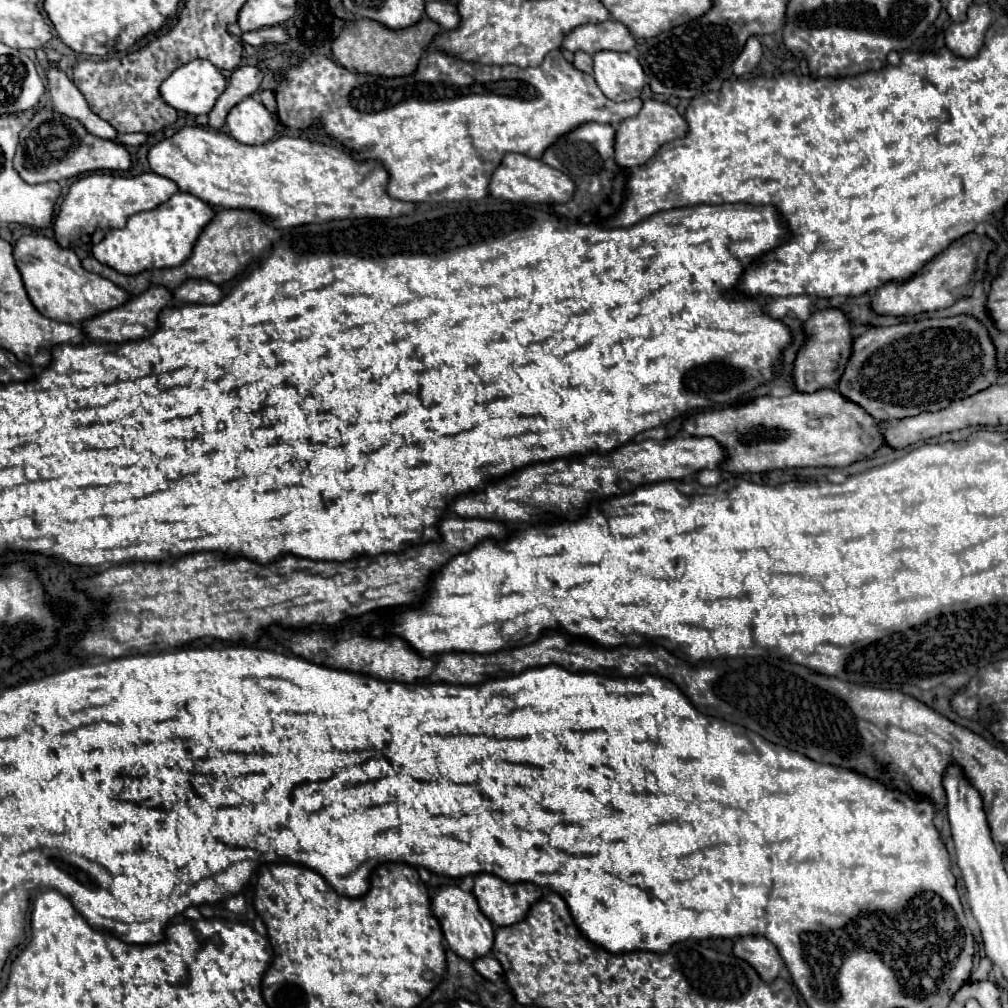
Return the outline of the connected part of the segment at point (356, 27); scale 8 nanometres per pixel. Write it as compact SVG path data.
M423 17L421 23L407 29L387 29L381 23L371 19L359 19L355 23L347 23L341 35L333 41L333 55L351 73L375 75L375 77L405 77L417 71L417 65L423 53L433 43L435 35L441 33L441 27L433 23L429 17Z

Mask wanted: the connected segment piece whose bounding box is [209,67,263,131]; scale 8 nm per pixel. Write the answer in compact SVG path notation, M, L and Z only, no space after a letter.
M239 67L233 71L231 81L227 85L227 89L223 91L223 95L217 99L213 111L209 113L209 129L219 131L225 125L227 113L245 97L249 97L251 93L255 93L259 89L263 75L257 67Z

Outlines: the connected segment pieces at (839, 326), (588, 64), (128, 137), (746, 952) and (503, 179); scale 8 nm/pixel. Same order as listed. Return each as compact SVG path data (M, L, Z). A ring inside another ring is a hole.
M823 309L815 311L807 323L807 343L799 351L795 359L795 385L797 391L813 393L819 389L835 389L839 385L839 377L843 377L843 369L851 357L853 349L853 333L851 333L851 319L841 309Z
M579 51L579 53L575 53L575 67L579 69L579 71L583 71L583 73L591 73L593 71L593 57L591 55L587 55L587 53L583 53L583 51Z
M128 133L117 136L116 141L125 147L139 146L148 140L149 136L145 133Z
M751 935L751 937L739 939L733 947L733 953L735 957L747 961L759 973L759 977L763 977L763 981L767 983L777 979L783 967L783 959L777 947L763 935Z
M507 153L503 163L495 169L489 191L497 199L513 203L567 203L575 195L575 183L559 169L551 169L541 159L531 159L521 153Z

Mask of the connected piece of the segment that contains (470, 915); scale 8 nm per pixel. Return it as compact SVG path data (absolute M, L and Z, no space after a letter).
M441 885L435 889L435 895L431 897L431 911L435 919L441 923L443 937L449 943L451 951L455 951L463 959L477 959L491 951L493 947L493 925L491 921L481 913L475 895L471 891L463 891L457 885Z

